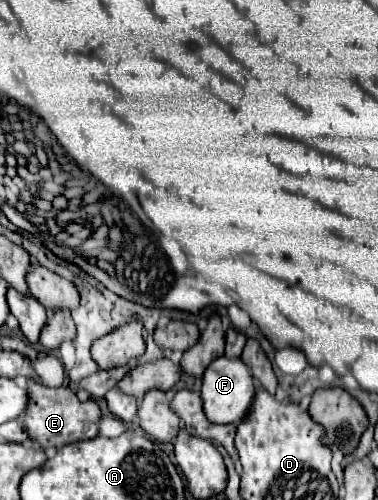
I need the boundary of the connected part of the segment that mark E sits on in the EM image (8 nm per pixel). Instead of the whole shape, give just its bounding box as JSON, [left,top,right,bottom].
[22,380,102,448]

